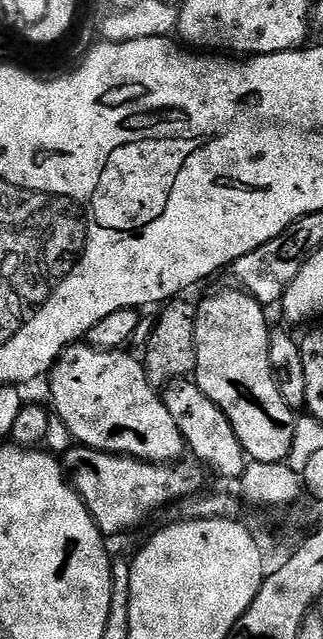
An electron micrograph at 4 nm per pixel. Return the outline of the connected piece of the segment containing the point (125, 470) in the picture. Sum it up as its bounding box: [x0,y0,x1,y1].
[64,445,203,537]

